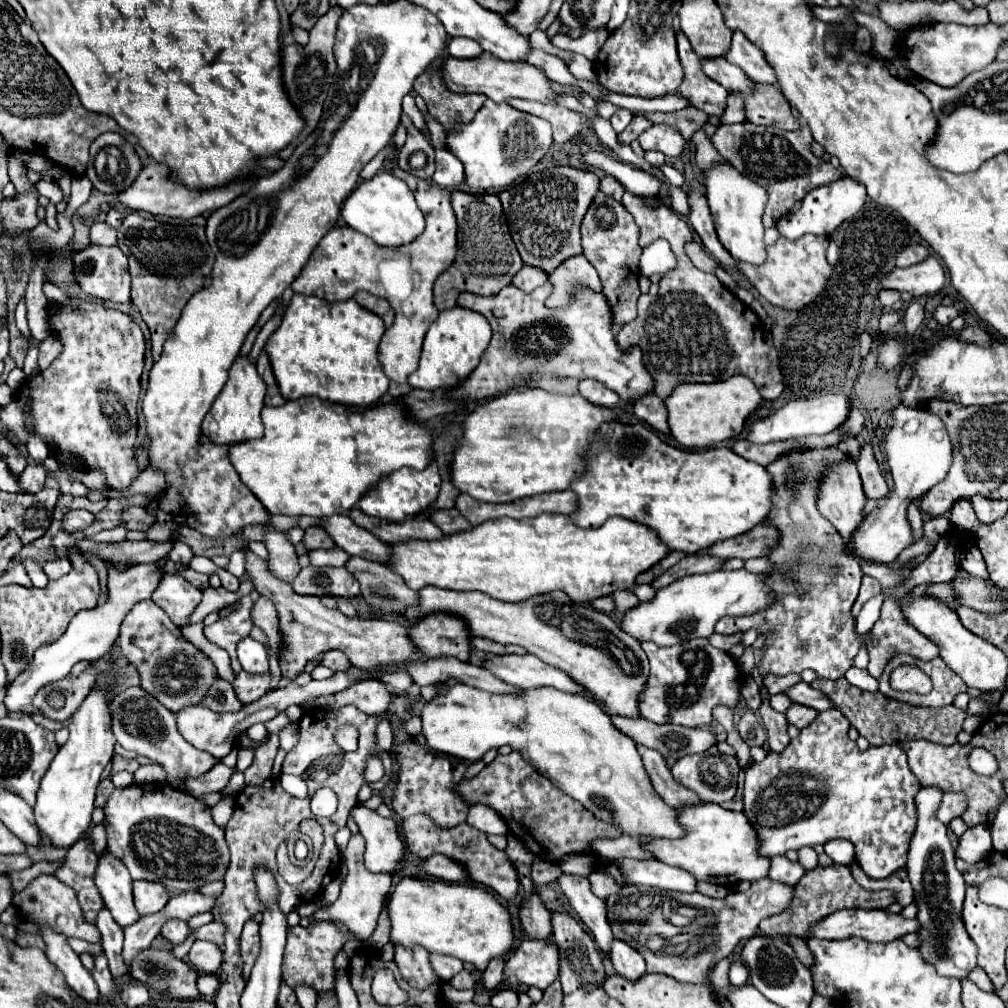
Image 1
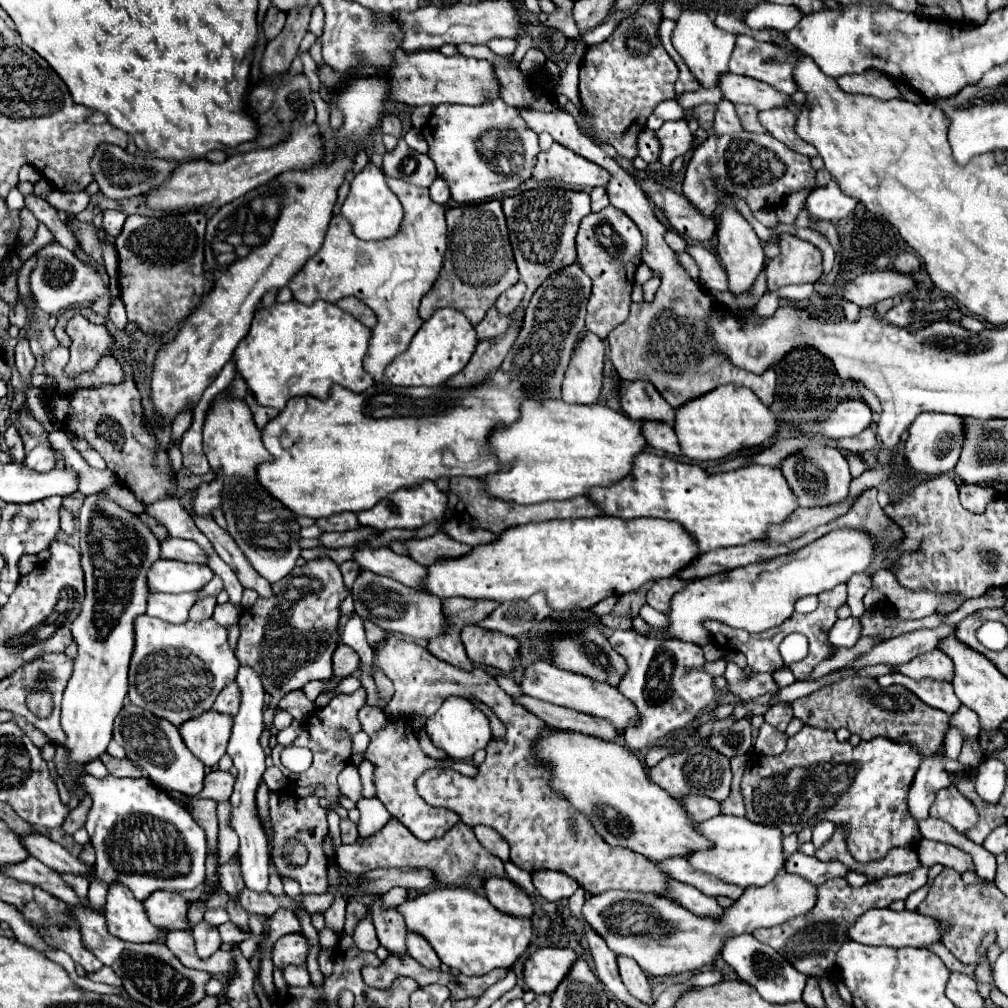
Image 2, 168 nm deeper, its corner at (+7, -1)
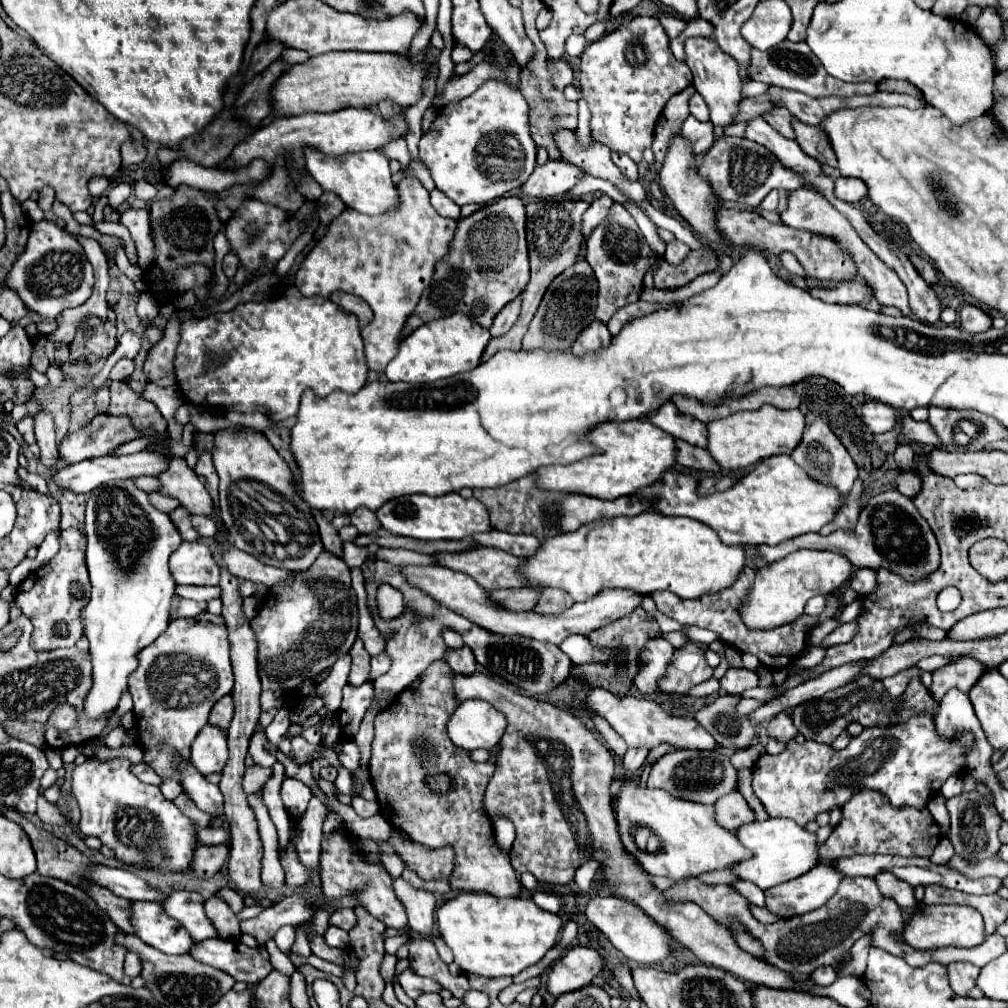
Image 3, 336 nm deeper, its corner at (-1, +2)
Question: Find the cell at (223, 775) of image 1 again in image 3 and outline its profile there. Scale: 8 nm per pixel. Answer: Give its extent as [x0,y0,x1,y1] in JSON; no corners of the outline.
[242,765,272,795]

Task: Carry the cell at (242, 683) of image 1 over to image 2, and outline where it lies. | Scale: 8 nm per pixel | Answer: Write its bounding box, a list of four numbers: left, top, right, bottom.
[212,682,240,716]

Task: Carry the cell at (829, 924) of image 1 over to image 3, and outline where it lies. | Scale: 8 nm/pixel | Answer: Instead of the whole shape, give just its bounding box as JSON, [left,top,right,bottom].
[898,905,986,949]

